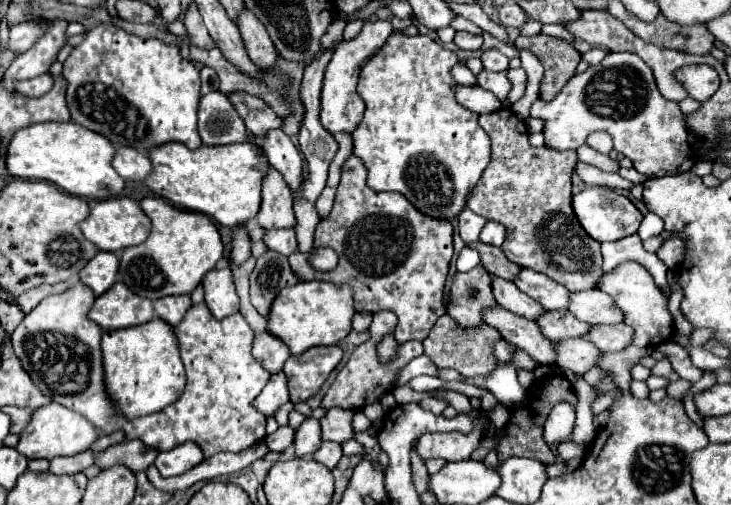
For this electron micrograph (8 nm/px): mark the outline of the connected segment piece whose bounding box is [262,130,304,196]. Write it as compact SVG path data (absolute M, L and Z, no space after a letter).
M270 130L268 138L262 140L262 148L270 160L270 166L280 170L292 194L298 196L304 184L304 176L302 176L304 162L302 162L298 148L292 144L292 140L282 130Z

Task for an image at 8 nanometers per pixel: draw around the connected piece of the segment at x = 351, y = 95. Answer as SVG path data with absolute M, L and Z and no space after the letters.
M386 20L366 22L366 24L362 26L362 32L360 32L354 40L348 40L348 42L342 40L342 42L336 46L336 50L334 50L334 54L332 54L332 60L330 60L330 64L328 64L328 68L326 68L326 74L324 74L322 98L320 98L320 122L322 122L322 126L324 126L330 134L336 134L336 132L354 132L354 128L356 128L358 122L362 120L364 102L360 100L360 96L358 96L358 100L354 100L354 98L356 98L356 86L358 86L360 70L362 70L362 66L384 46L384 42L388 40L388 36L390 36L392 32L394 32L394 30L392 30L392 24L386 22Z

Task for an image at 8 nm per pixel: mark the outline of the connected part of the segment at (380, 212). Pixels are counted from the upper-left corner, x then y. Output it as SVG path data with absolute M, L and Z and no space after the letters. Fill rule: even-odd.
M354 156L342 164L334 208L326 220L320 220L314 248L332 248L340 258L338 266L330 272L314 270L308 262L310 254L298 252L288 258L296 276L300 280L326 280L350 286L356 312L394 312L398 316L394 338L400 344L424 340L436 320L446 312L442 288L452 258L452 224L424 218L398 192L370 190L366 186L366 170Z

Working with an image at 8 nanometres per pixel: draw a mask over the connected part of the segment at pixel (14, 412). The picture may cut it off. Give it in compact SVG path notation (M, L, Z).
M6 406L6 408L2 408L2 410L12 418L12 428L10 428L12 434L20 434L20 432L28 426L28 422L30 422L30 418L32 418L32 410L28 410L28 408Z

